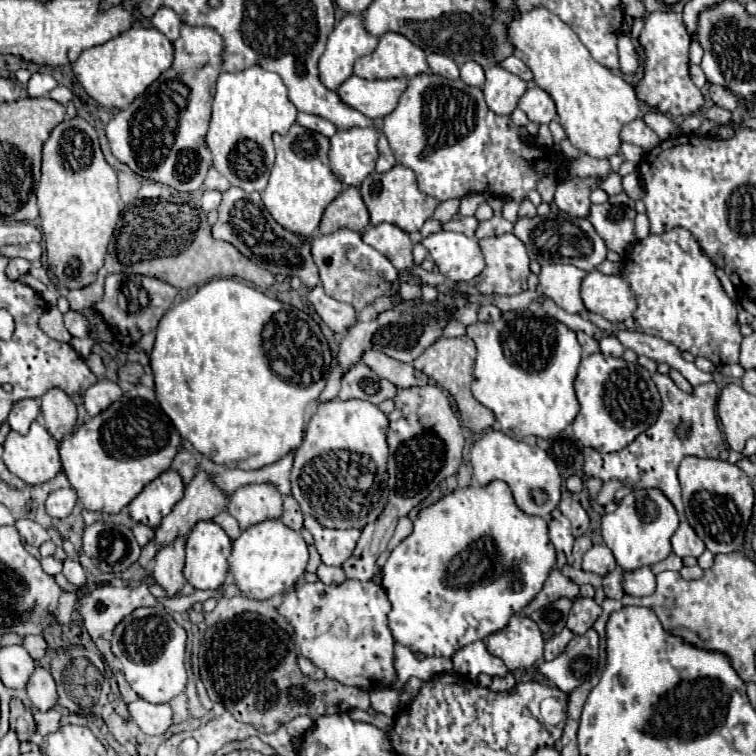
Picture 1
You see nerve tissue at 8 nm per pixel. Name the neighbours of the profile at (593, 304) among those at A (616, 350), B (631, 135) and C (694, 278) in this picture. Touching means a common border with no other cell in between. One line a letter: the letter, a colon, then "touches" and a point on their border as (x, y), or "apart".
A: apart
B: apart
C: touches (632, 291)

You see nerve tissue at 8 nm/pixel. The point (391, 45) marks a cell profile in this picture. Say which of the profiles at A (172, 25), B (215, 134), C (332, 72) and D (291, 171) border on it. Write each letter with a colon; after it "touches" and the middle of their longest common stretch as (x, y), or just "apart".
A: apart
B: apart
C: touches (365, 55)
D: apart

